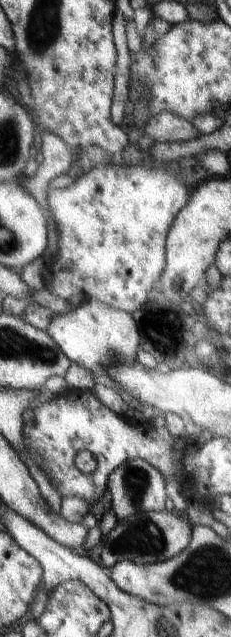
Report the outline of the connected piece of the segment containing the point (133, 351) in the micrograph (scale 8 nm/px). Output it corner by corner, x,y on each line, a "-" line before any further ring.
88,300
72,312
58,314
51,319
47,332
70,361
84,365
92,373
117,364
133,364
137,361
136,355
141,349
140,334
134,318
125,311
99,301

